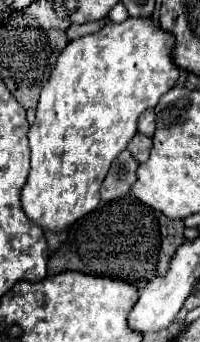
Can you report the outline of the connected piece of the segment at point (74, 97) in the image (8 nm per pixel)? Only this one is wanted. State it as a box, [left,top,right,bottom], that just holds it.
[21,16,179,230]

